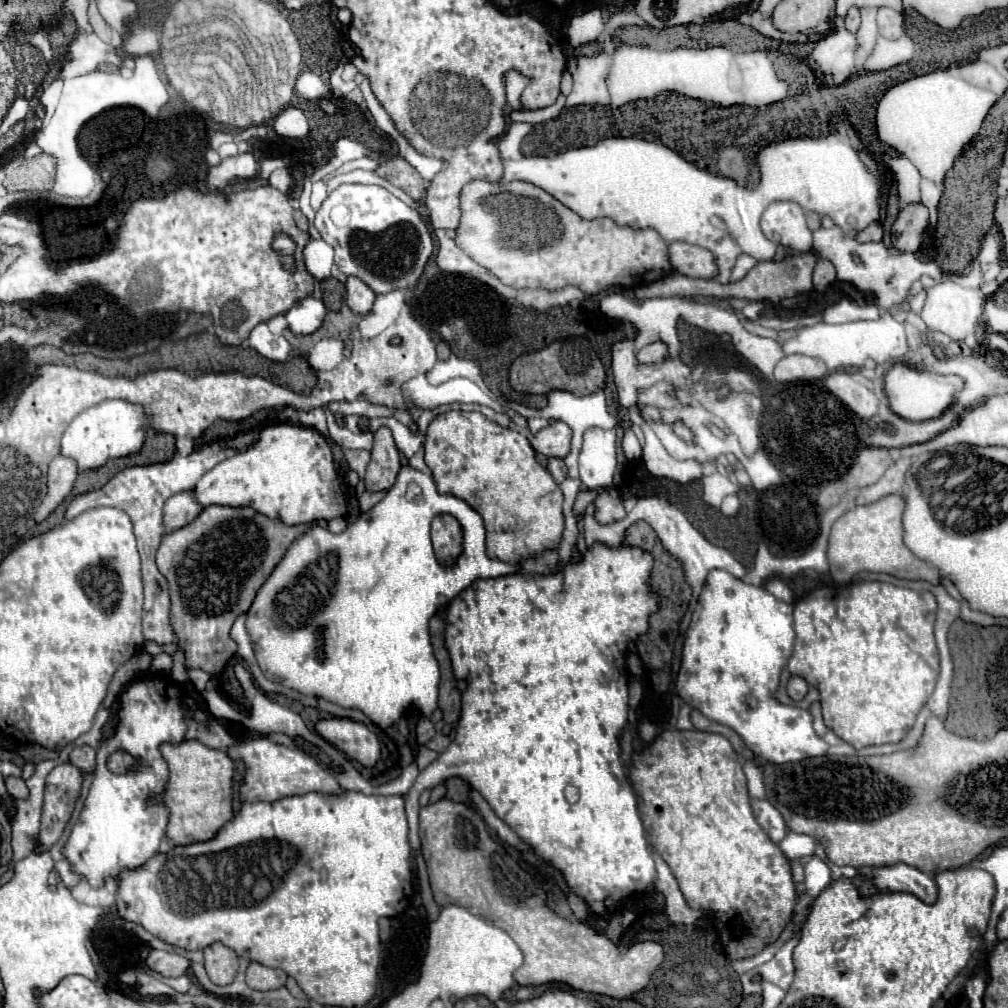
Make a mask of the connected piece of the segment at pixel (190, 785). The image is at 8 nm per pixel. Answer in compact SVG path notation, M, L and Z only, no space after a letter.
M182 740L178 744L162 744L162 758L168 764L170 776L166 792L150 800L164 802L170 818L166 836L174 844L190 844L214 838L214 834L232 818L232 774L234 762L224 750L210 750L198 740Z

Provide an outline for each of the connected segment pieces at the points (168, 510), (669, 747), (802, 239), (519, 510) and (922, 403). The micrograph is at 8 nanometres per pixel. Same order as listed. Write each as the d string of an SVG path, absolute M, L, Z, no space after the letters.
M180 492L166 500L164 508L164 528L176 530L186 524L190 524L198 514L202 506L192 498L192 492Z
M664 730L650 746L632 754L628 776L636 792L638 812L648 834L648 842L670 866L688 906L702 908L711 920L716 920L728 958L750 958L764 946L776 942L792 918L796 904L792 870L788 858L770 842L766 832L762 832L754 820L742 762L734 748L730 750L730 742L720 734L702 730Z
M796 202L770 204L762 216L762 232L768 240L798 252L812 248L812 232L806 226L806 214Z
M450 410L438 414L426 432L426 464L432 470L440 494L454 494L472 506L486 526L486 552L490 558L516 564L528 560L544 550L558 548L564 530L562 490L544 466L536 462L534 448L528 438L510 428L500 428L478 412Z
M894 364L884 376L884 390L888 396L888 404L892 412L898 412L904 420L923 419L939 417L952 402L954 394L964 388L964 380L960 376L942 376L942 374L932 374L924 370L910 368L906 364Z

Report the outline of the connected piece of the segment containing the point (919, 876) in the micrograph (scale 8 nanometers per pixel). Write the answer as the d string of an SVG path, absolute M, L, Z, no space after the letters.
M894 864L882 868L860 868L864 878L874 880L880 890L888 892L908 892L920 898L924 904L934 904L938 898L938 888L932 876L908 864Z

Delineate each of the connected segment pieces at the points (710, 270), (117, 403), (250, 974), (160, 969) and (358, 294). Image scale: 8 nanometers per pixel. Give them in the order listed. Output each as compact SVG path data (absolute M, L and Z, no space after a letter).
M674 242L670 246L670 262L676 272L690 278L710 280L718 276L718 266L710 250L702 246L692 246L686 242Z
M106 400L98 406L84 410L72 420L72 424L66 428L62 436L60 454L72 458L78 464L78 472L96 470L104 466L110 458L130 456L138 452L138 448L142 448L144 444L144 424L146 414L142 406L124 400Z
M250 962L246 970L246 984L254 990L276 990L286 984L286 974L280 968L266 968L264 964Z
M150 950L148 958L146 958L146 968L150 968L152 972L158 972L162 976L182 976L186 974L190 966L190 960L180 956L180 954L170 954L164 950Z
M358 278L346 280L346 304L354 314L368 314L372 310L376 294Z

